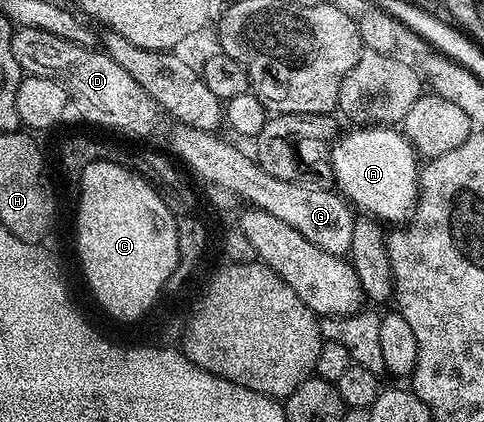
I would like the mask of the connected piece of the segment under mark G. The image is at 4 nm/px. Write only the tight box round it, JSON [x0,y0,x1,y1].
[168,121,355,257]

